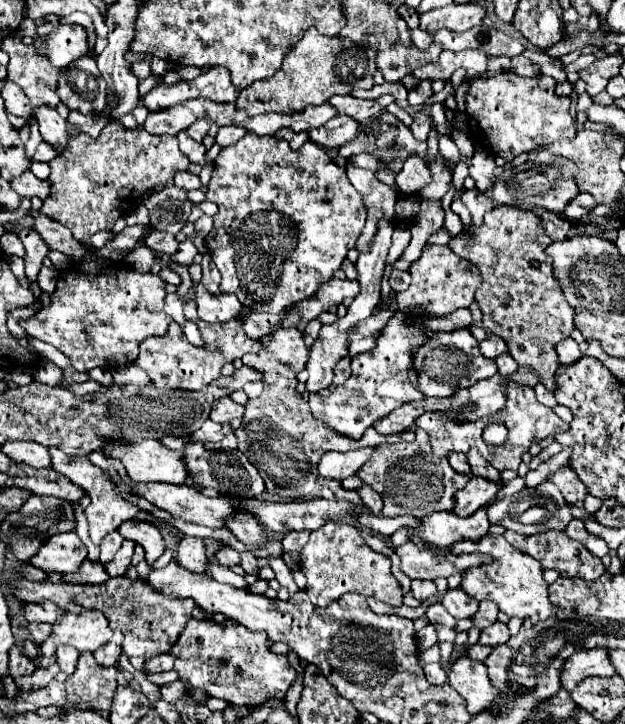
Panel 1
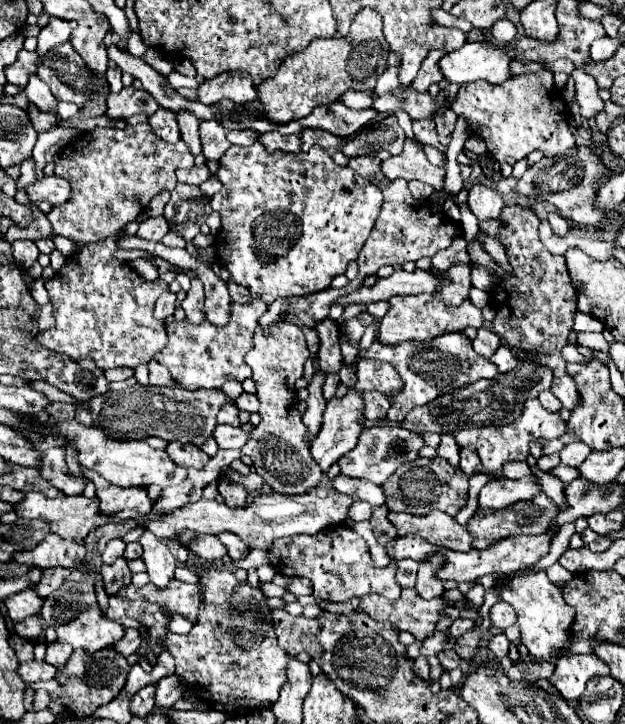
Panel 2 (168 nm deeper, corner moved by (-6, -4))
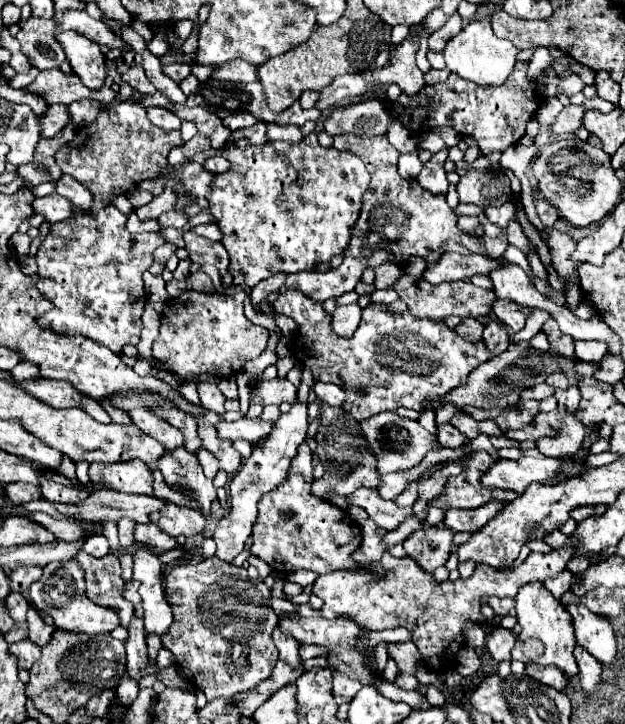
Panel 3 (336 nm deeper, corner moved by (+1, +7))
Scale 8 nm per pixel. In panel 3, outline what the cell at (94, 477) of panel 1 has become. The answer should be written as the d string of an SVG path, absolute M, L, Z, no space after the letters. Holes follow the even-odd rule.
M127 460L121 464L91 464L91 480L107 482L117 492L153 494L153 468L141 460Z

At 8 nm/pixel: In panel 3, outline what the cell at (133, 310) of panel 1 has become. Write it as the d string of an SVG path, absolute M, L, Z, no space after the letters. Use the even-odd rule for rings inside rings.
M107 206L97 212L97 216L77 208L73 220L51 226L51 232L37 252L37 288L55 306L37 318L41 328L93 338L117 354L123 344L137 346L143 328L141 314L147 302L141 276L153 264L153 252L163 246L165 240L159 232L131 234L125 222L125 214L115 206Z

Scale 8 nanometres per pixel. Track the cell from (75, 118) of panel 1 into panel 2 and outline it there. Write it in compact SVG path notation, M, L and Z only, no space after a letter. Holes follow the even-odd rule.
M124 87L120 93L110 93L106 101L106 115L112 119L126 119L138 113L154 115L158 109L158 103L144 91L132 87Z

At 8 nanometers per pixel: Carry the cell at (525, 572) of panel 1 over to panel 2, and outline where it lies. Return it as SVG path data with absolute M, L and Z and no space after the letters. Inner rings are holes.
M544 571L536 573L524 573L524 575L512 575L510 579L496 579L496 581L508 581L498 587L500 599L510 603L516 611L516 625L520 627L520 639L528 647L530 655L536 659L550 659L550 655L558 649L568 647L568 629L574 621L574 611L566 601L562 599L562 589L554 585Z

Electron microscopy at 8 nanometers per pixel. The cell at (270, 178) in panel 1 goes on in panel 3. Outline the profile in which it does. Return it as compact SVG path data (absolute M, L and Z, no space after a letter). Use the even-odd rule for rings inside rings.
M311 132L309 136L305 136L305 140L297 144L269 142L253 146L247 140L237 140L227 144L221 152L231 162L231 168L225 174L213 176L201 164L187 162L183 164L181 172L179 168L175 168L163 180L143 180L139 188L149 190L153 194L161 194L167 180L177 180L179 188L179 198L175 204L177 210L183 210L187 216L195 216L203 208L211 210L211 214L219 220L219 230L223 234L221 242L231 258L229 272L233 274L233 284L247 284L253 288L261 280L267 280L277 272L291 274L301 270L315 270L317 262L329 262L333 256L345 252L351 238L351 230L359 218L361 198L371 178L359 156L335 150L333 146L331 148L319 146L315 132Z

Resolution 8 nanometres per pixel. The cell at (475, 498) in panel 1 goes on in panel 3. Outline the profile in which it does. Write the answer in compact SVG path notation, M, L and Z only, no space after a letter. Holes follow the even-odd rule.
M521 456L517 460L497 460L491 470L481 478L485 486L513 490L517 494L525 492L529 484L547 484L561 470L561 460L557 458L531 458Z

